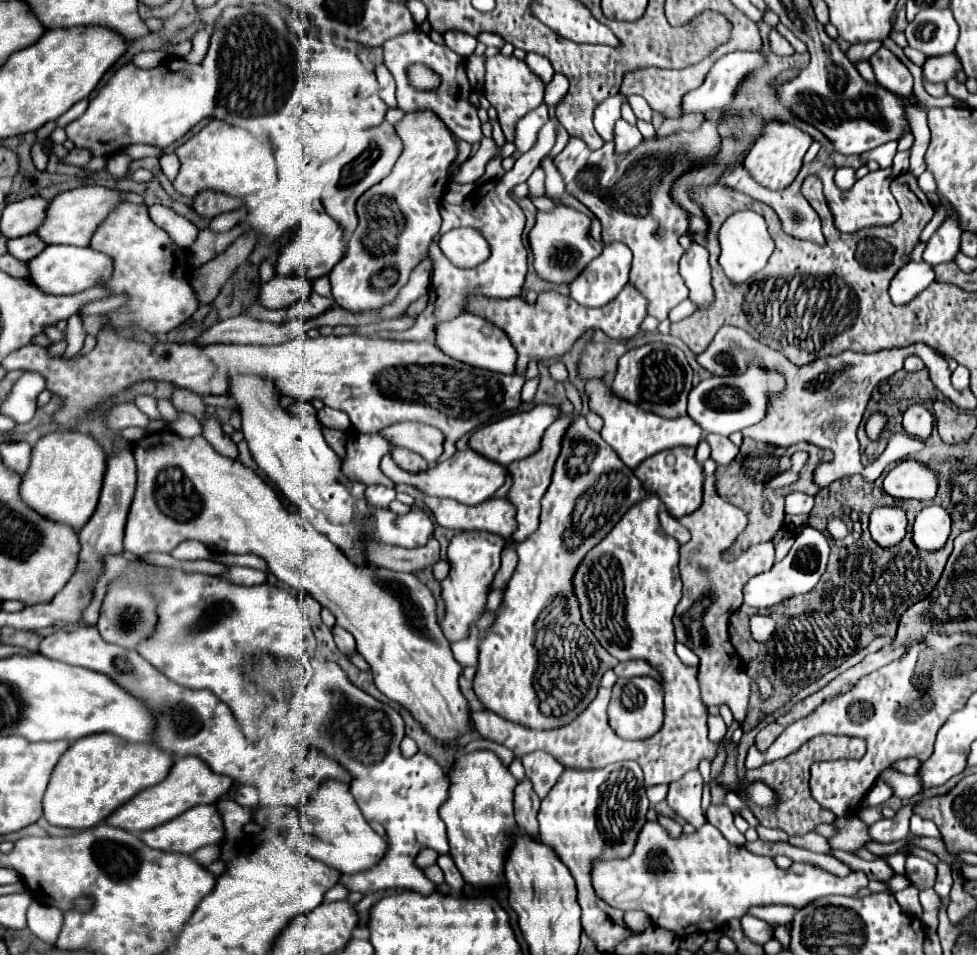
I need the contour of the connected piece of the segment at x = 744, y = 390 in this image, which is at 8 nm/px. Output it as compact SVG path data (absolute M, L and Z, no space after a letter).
M750 366L744 376L712 376L690 390L688 416L708 434L730 436L732 432L756 424L764 416L768 398L782 390L784 378L778 372L770 372L760 366Z

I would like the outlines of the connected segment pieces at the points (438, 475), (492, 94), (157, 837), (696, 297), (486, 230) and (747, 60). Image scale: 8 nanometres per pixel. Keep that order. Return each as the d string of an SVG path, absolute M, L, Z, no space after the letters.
M472 450L456 452L452 460L440 462L437 466L432 466L432 468L418 472L418 474L412 474L408 470L400 468L394 460L388 460L388 458L386 460L382 458L380 468L394 484L412 484L412 486L418 486L426 496L450 498L450 500L456 500L456 502L466 504L466 506L478 506L478 504L490 500L498 492L498 488L504 484L504 478L506 478L504 466L490 462Z
M498 54L486 62L486 98L498 112L498 122L508 142L514 142L514 128L522 116L543 103L545 84L530 72L524 60L518 60L514 54Z
M198 804L190 810L186 810L184 814L176 816L174 820L152 828L148 832L140 834L142 842L146 842L148 846L154 846L158 850L164 852L184 852L184 854L192 854L194 850L206 846L206 844L218 844L220 840L224 840L224 822L222 822L222 814L218 810L216 804Z
M692 240L690 248L680 258L680 274L690 290L690 300L704 308L712 302L712 286L710 286L710 266L708 266L708 250Z
M550 120L538 132L536 144L528 152L520 154L514 168L508 170L502 178L492 178L484 184L478 184L472 190L472 194L468 196L468 202L464 202L460 206L452 206L452 204L442 204L440 206L440 214L442 214L440 232L448 232L450 228L460 228L460 226L474 228L482 236L490 238L488 242L490 242L492 254L484 262L484 268L462 270L462 268L452 266L448 260L444 260L444 254L440 252L438 244L430 244L428 258L432 260L434 282L430 284L430 300L428 300L426 310L416 318L416 324L412 328L404 330L404 332L396 332L396 334L394 332L380 332L380 336L394 338L394 340L432 340L436 322L450 320L450 318L464 312L464 298L466 298L468 292L484 294L484 296L490 296L490 298L512 298L512 296L520 294L522 284L524 284L524 276L526 276L526 248L522 246L522 230L524 230L524 224L526 224L526 214L514 202L510 192L516 184L526 182L528 176L538 168L544 154L548 154L552 150L554 138L556 138L556 122Z
M730 52L718 59L708 72L704 84L682 96L682 116L690 112L706 114L728 104L736 82L744 80L754 68L762 66L760 52Z

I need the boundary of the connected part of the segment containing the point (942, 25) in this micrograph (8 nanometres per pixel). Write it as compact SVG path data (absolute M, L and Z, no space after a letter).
M922 10L908 22L904 36L910 48L916 48L926 56L942 56L954 52L958 24L950 10Z

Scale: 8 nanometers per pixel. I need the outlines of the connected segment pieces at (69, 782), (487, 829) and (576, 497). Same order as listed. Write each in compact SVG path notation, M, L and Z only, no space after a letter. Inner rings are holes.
M92 734L70 744L58 760L44 794L44 818L52 826L84 830L104 822L140 790L162 782L174 756L152 744L130 744L114 734Z
M478 750L456 760L450 776L448 800L440 808L440 818L446 822L450 856L466 884L474 890L490 890L502 884L504 862L512 850L516 820L514 820L514 788L516 780L494 752Z
M576 416L574 422L568 426L562 438L562 450L554 466L552 484L548 486L542 498L542 514L538 530L528 536L522 544L518 544L518 566L508 582L504 594L504 610L498 612L496 624L482 640L480 640L480 658L478 670L474 676L474 692L486 710L516 722L524 728L532 730L554 730L568 722L572 722L596 696L600 678L606 670L618 664L586 630L580 610L576 608L576 598L572 598L570 578L580 564L580 558L596 546L616 524L618 520L642 498L646 492L634 472L624 466L624 462L616 456L616 452L602 440L600 432L594 432L584 416ZM556 598L564 598L566 606L560 610L560 602L552 606ZM570 620L580 620L580 626L572 626Z

